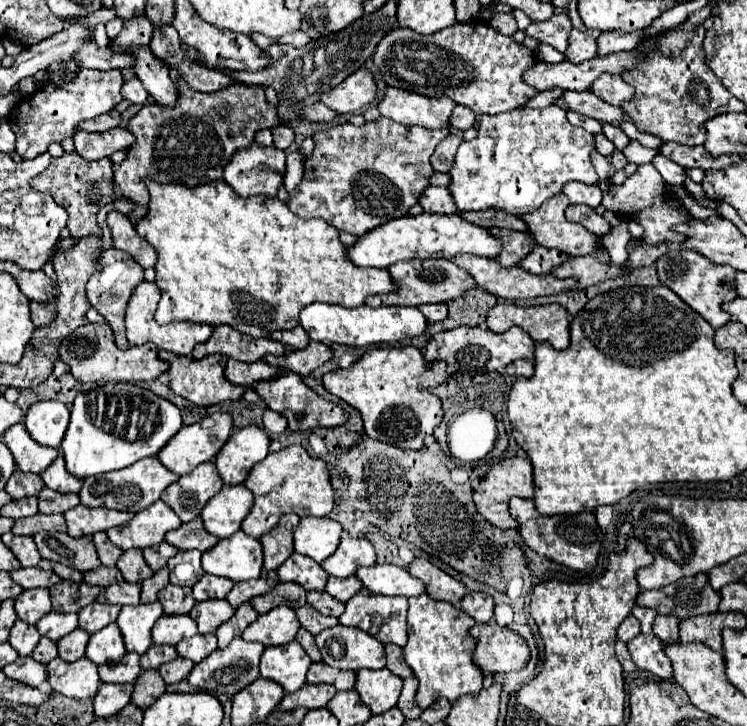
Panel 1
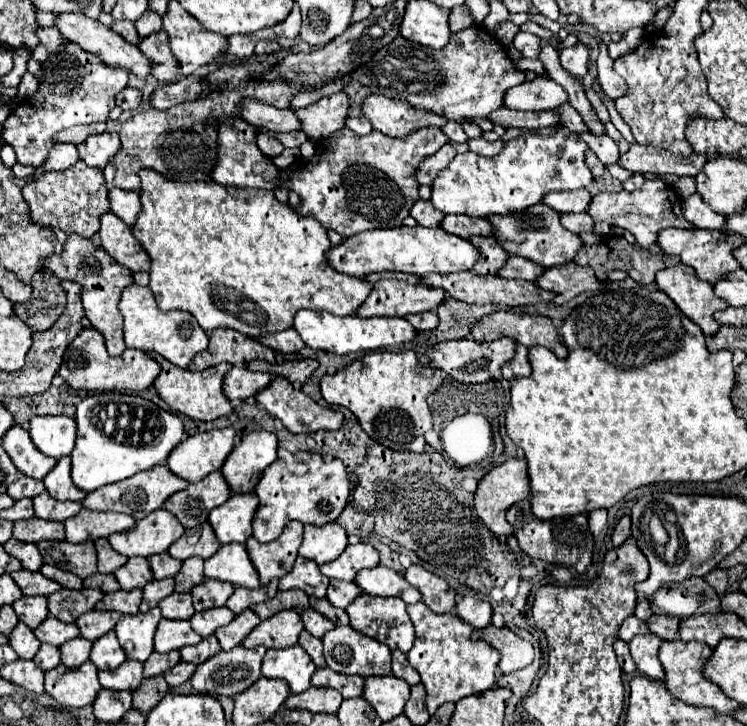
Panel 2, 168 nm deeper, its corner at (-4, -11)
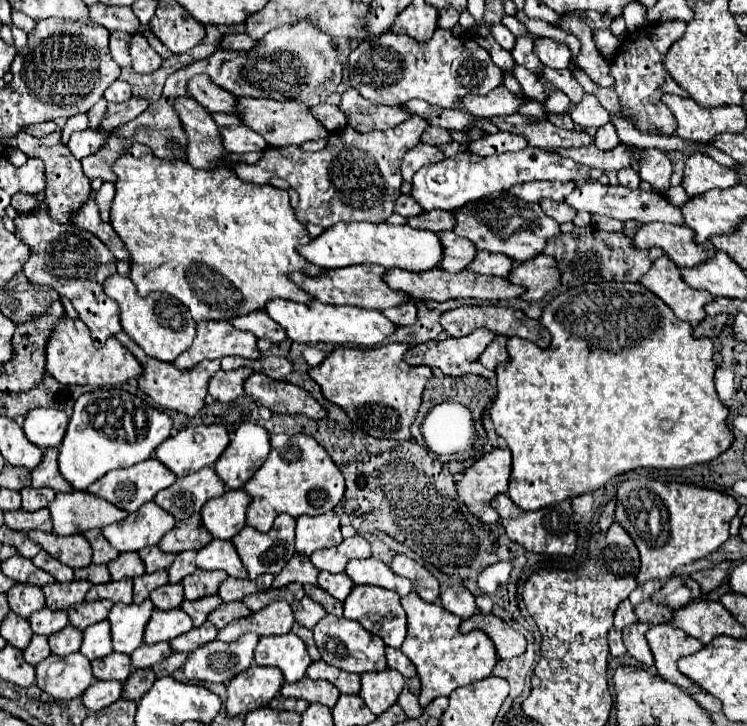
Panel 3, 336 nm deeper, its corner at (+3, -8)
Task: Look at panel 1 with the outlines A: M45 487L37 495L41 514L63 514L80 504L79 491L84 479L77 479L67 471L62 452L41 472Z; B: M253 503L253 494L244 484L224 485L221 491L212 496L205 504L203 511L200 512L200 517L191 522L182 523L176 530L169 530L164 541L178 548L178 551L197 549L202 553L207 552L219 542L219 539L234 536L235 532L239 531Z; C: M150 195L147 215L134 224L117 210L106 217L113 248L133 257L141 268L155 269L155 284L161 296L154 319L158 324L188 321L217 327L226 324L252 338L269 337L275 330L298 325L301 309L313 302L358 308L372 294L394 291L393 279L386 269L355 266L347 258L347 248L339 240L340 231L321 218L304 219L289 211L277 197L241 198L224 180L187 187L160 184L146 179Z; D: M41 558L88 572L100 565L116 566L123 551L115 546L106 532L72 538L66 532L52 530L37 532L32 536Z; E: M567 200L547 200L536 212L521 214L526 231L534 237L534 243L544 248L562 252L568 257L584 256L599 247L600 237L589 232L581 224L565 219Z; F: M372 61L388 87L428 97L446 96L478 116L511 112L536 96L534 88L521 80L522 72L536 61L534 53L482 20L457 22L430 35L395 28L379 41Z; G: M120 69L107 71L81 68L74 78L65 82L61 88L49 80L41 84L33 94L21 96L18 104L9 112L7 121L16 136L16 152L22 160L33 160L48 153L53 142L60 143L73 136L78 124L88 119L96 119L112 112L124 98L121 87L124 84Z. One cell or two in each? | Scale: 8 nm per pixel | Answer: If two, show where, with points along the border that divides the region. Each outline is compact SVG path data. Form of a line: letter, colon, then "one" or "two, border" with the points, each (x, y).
A: two, border (45, 487), (62, 493), (77, 493)
B: two, border (201, 517), (203, 526), (220, 538)
C: two, border (134, 225), (136, 231), (156, 254), (154, 266)
D: two, border (92, 535), (94, 548), (101, 564)
E: one
F: one
G: one

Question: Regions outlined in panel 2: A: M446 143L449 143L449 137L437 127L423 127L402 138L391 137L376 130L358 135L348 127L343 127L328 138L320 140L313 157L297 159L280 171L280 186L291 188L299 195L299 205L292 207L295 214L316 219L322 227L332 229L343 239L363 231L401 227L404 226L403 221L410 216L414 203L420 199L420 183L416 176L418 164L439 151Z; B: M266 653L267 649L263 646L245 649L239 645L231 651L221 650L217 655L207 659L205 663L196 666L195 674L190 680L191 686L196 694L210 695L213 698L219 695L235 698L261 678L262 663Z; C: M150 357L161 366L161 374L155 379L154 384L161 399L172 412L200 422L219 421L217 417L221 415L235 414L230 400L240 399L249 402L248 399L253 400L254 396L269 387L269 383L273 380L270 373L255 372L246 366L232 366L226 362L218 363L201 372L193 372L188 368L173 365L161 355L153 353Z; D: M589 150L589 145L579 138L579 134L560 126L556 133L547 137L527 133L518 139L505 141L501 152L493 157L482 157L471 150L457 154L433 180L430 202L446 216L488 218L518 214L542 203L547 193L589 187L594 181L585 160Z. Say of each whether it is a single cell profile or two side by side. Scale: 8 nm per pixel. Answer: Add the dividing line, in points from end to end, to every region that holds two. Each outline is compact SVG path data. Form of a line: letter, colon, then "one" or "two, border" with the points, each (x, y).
A: one
B: one
C: two, border (232, 366), (224, 375), (221, 386), (222, 392), (229, 400)
D: one

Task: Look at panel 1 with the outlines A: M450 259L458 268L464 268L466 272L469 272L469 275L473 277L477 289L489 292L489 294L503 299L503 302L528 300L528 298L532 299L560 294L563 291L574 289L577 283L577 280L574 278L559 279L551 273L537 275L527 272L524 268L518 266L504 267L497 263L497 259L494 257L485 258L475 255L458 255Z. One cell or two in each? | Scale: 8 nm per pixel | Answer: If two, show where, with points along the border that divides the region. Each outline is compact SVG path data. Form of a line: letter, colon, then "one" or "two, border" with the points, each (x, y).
A: one

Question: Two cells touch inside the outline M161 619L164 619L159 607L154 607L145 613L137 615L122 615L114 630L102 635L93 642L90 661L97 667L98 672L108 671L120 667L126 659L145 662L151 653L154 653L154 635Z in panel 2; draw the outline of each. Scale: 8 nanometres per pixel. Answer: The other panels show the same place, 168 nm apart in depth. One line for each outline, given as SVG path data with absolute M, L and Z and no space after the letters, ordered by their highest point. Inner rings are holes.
M159 607L137 615L122 615L114 631L128 659L145 662L154 653L154 635L161 619Z
M114 630L102 635L100 639L93 642L90 661L97 667L98 672L108 671L120 667L127 656L123 651Z

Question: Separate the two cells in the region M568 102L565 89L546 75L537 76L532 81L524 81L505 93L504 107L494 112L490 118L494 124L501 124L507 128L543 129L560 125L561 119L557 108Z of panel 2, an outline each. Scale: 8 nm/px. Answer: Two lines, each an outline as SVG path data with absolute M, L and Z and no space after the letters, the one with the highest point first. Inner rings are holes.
M546 75L524 81L505 93L504 106L518 111L548 111L568 102L565 89Z
M502 107L490 116L494 124L501 124L507 128L543 129L560 125L561 119L557 109L548 111L518 111Z

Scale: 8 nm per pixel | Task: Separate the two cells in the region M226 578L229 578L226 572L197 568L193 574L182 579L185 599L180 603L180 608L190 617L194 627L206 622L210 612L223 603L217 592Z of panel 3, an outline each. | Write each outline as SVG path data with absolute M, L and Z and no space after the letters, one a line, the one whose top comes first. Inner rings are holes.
M197 568L193 574L185 576L181 581L185 599L192 601L217 594L220 583L226 578L229 578L226 572Z
M213 594L212 596L198 598L198 600L189 601L183 599L180 603L180 608L190 617L194 627L197 627L206 622L210 612L214 611L222 603L222 598L218 594Z

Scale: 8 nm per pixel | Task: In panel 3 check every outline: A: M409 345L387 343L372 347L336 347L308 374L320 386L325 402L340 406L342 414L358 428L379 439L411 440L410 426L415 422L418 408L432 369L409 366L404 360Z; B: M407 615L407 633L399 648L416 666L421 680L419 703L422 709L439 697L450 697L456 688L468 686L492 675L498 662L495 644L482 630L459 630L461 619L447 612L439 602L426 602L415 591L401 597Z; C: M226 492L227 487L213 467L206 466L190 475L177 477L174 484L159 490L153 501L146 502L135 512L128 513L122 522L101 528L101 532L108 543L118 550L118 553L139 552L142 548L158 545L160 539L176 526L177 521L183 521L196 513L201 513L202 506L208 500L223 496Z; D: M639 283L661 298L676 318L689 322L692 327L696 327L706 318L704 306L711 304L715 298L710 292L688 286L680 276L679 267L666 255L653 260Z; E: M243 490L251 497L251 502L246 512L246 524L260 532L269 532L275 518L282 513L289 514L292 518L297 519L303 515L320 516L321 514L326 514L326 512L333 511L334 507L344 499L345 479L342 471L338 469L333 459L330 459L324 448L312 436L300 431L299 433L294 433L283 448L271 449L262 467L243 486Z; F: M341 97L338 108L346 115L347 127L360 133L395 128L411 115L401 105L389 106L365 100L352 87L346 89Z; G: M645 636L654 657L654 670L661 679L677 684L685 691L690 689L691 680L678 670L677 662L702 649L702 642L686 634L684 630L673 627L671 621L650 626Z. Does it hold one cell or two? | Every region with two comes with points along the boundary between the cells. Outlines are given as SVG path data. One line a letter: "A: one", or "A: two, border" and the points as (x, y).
A: one
B: one
C: two, border (153, 502), (168, 512), (176, 521)
D: one
E: one
F: one
G: one

